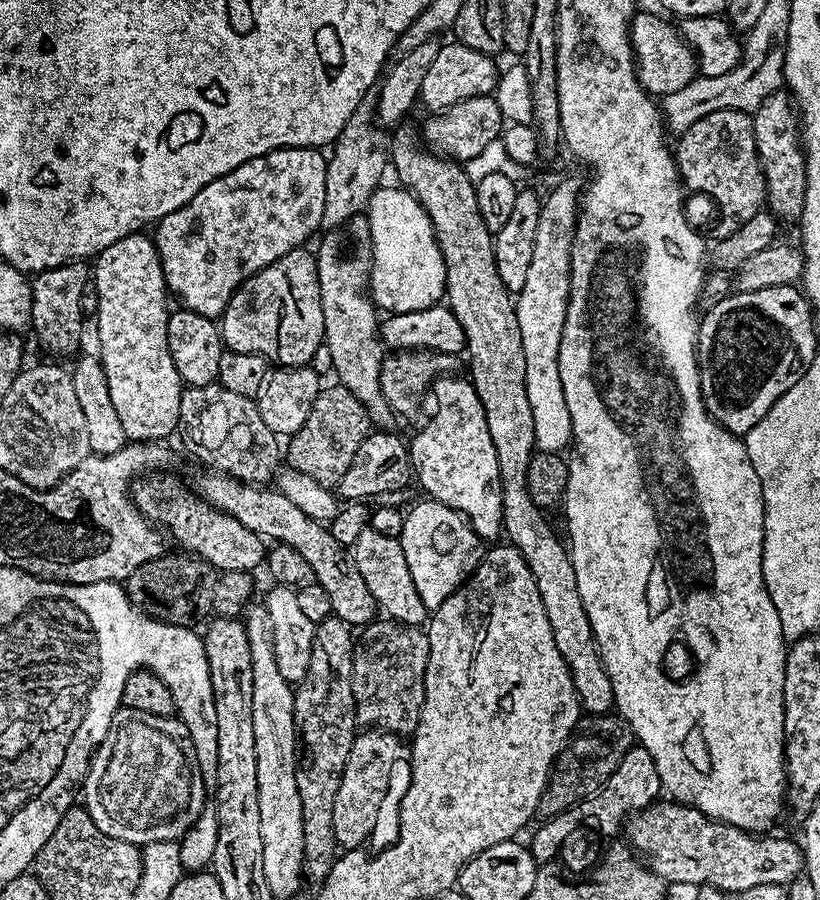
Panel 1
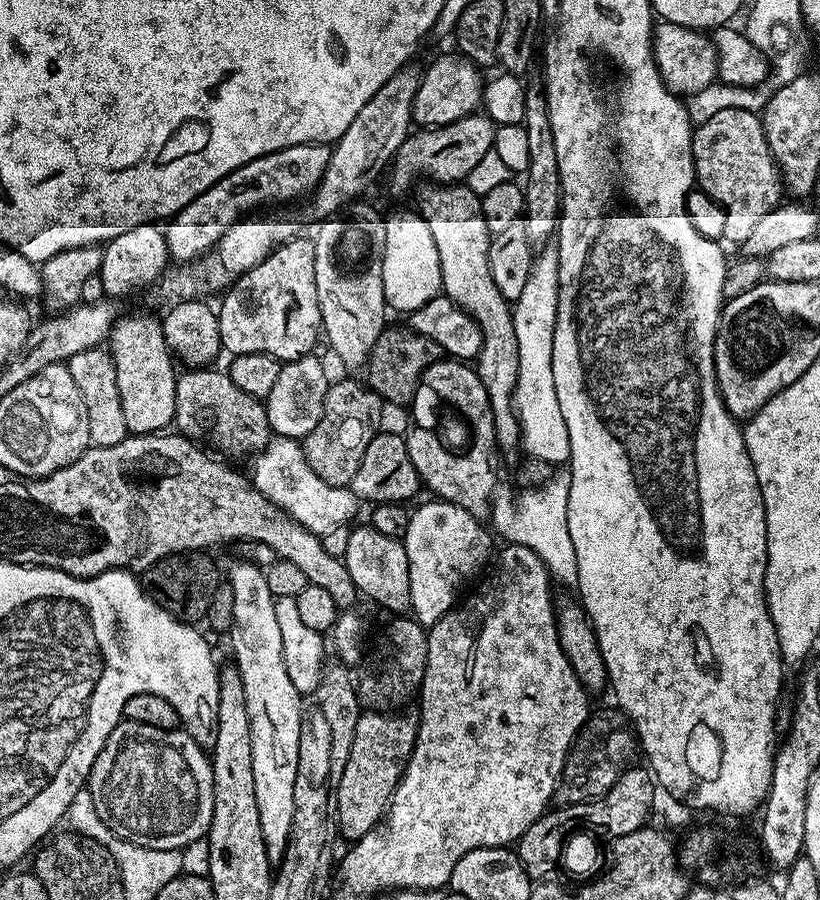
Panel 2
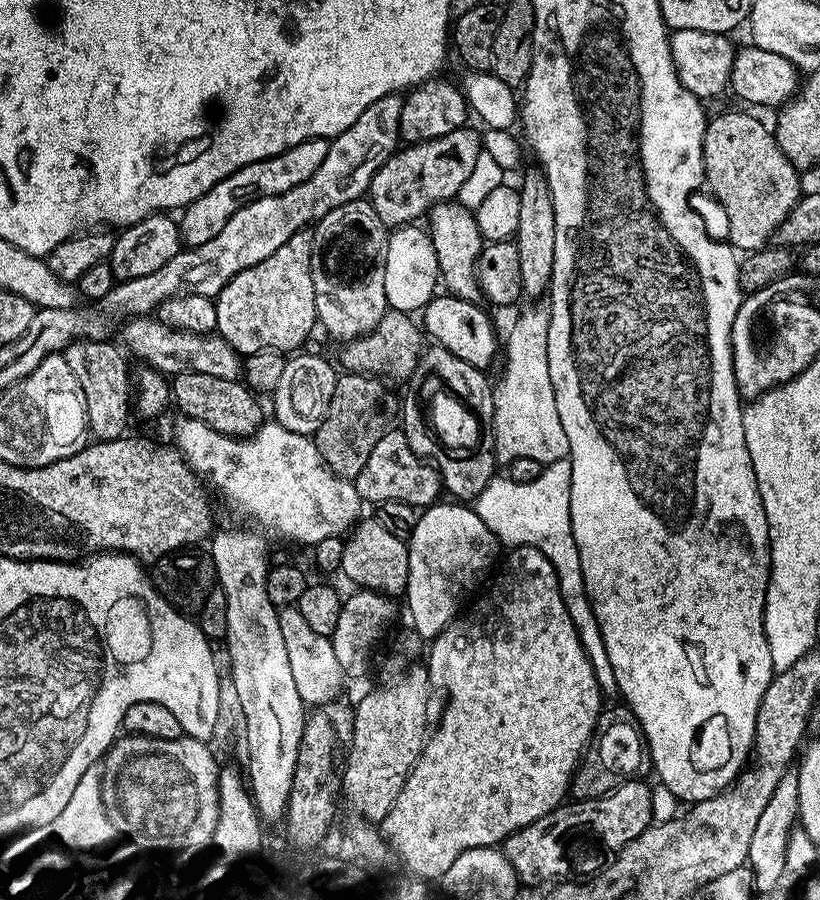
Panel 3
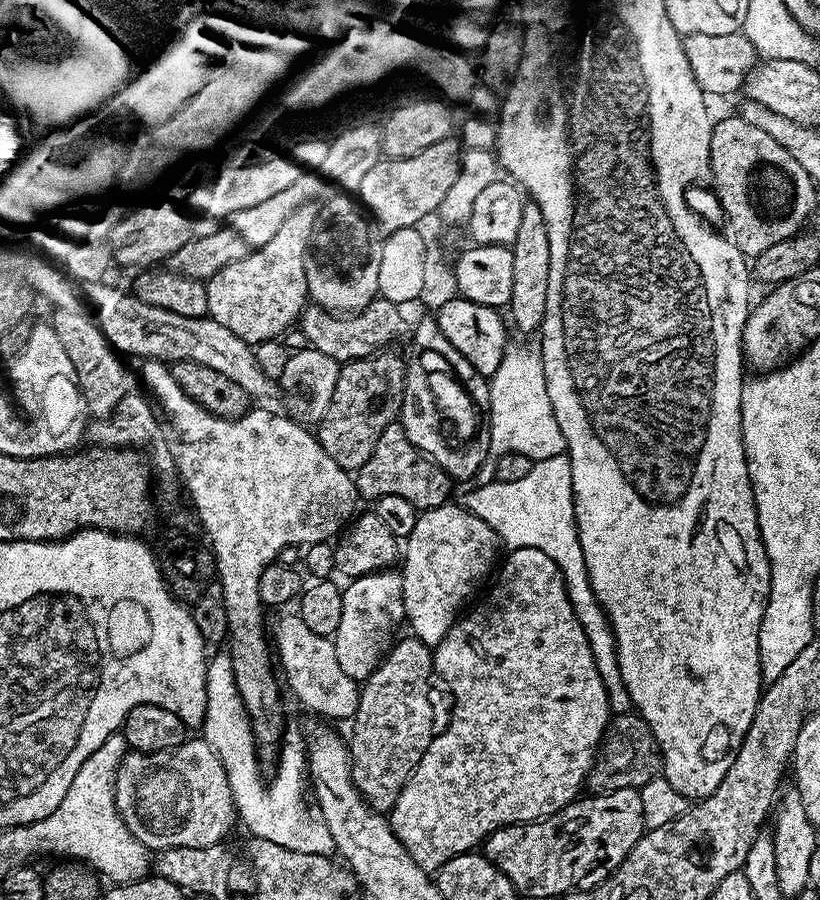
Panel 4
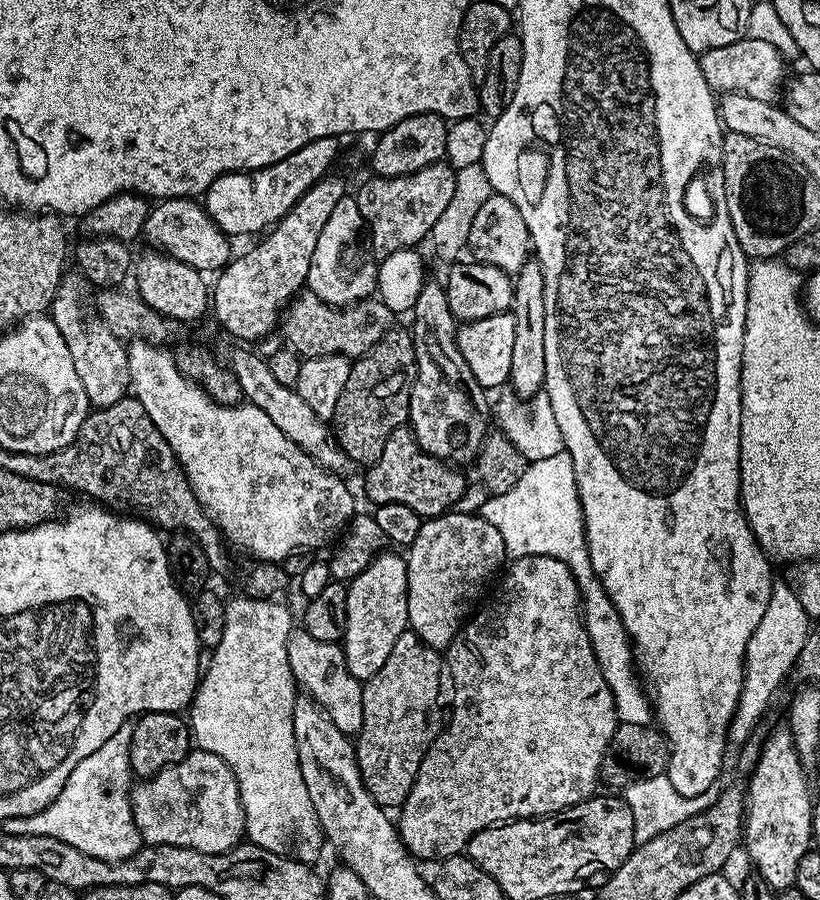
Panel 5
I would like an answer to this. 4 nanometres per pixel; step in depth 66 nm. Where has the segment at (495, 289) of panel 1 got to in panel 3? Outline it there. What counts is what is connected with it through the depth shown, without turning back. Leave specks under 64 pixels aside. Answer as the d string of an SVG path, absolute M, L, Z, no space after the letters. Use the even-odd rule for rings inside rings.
M456 200L440 201L428 213L428 233L438 258L441 283L449 295L464 301L479 303L482 298L476 278L476 262L484 245L484 237L477 225L475 215Z

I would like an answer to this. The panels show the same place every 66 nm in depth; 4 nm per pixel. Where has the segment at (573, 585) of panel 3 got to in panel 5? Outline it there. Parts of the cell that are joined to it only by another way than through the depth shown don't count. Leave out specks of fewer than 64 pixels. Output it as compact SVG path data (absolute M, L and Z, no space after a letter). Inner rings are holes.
M562 451L553 457L531 461L517 485L505 494L489 495L486 499L478 509L479 515L500 531L509 559L546 556L566 562L580 591L580 611L590 646L594 650L594 658L598 658L602 678L606 678L606 686L610 686L610 694L614 694L617 721L634 726L647 725L650 720L650 700L634 667L632 642L622 626L622 618L614 602L610 602L600 576L594 574L594 566L590 562L584 514L570 454Z

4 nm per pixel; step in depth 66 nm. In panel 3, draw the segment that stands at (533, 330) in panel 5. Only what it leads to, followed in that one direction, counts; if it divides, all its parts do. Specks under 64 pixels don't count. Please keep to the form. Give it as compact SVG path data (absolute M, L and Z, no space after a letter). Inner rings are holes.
M543 171L528 172L518 184L518 230L514 242L518 246L518 266L522 273L521 293L543 297L549 291L554 270L554 198Z

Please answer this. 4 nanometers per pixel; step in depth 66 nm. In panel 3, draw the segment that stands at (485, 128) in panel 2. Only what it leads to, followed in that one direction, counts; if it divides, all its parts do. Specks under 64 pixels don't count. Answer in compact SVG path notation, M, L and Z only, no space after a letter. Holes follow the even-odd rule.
M472 126L442 134L442 138L410 144L392 153L374 174L366 193L378 218L385 226L408 226L420 215L428 214L440 201L451 201L462 189L466 178L473 173L474 164L482 151L481 133Z

